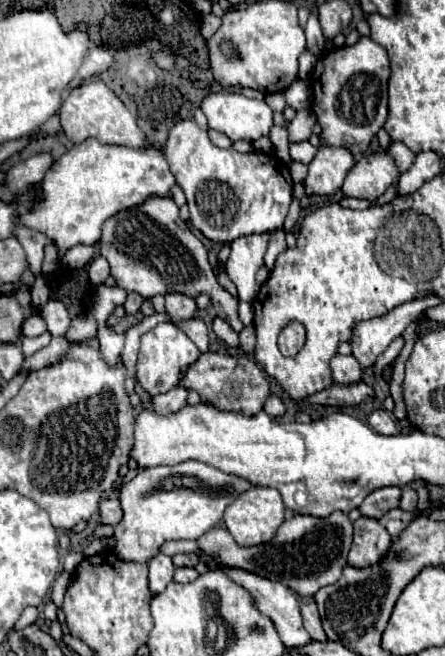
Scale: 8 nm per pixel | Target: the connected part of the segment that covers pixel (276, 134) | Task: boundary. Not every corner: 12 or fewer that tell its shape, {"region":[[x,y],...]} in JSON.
{"region":[[271,126],[269,138],[277,158],[289,164],[287,132]]}

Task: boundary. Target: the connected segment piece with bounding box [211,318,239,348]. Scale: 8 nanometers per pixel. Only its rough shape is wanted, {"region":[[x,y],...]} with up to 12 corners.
{"region":[[213,318],[213,332],[225,344],[237,348],[239,336],[223,322]]}

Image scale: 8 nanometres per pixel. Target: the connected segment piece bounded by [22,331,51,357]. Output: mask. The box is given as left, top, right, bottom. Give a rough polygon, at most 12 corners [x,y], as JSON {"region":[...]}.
{"region":[[47,331],[36,338],[22,338],[25,357],[47,346],[51,334]]}

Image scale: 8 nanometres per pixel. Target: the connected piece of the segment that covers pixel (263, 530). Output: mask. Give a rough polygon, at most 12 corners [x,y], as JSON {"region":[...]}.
{"region":[[249,488],[225,510],[239,546],[269,542],[285,518],[275,488]]}

